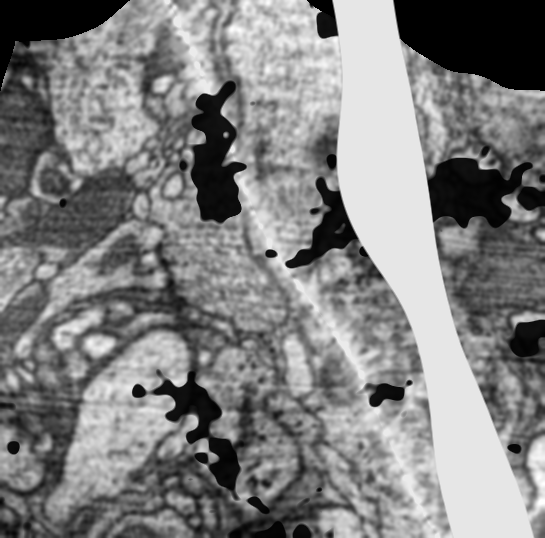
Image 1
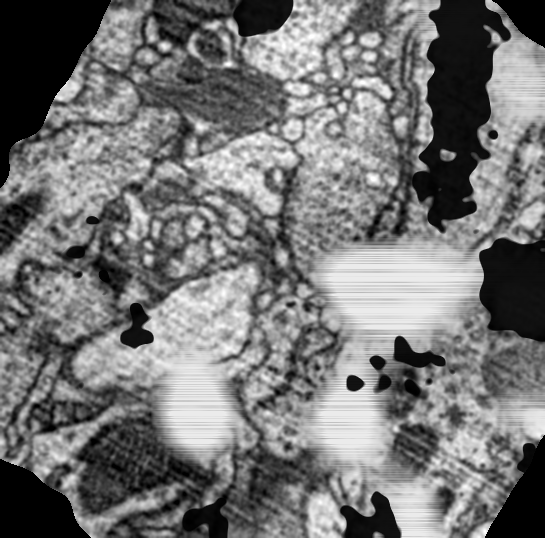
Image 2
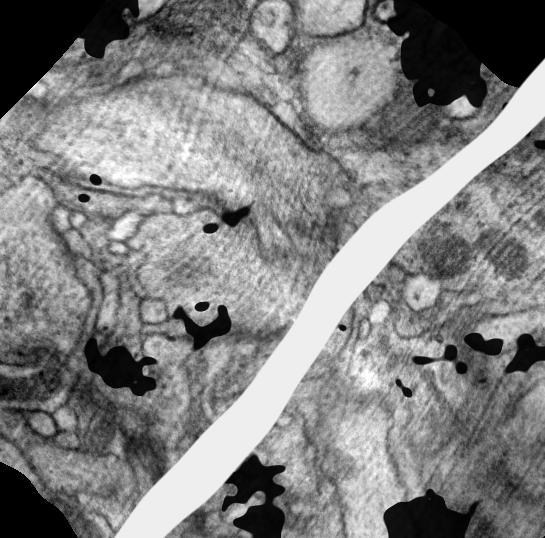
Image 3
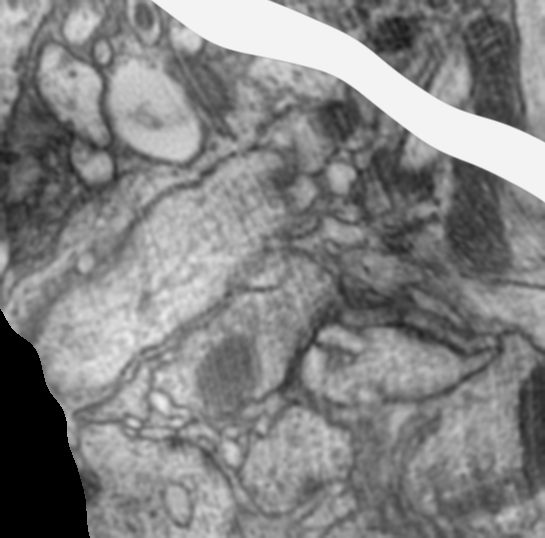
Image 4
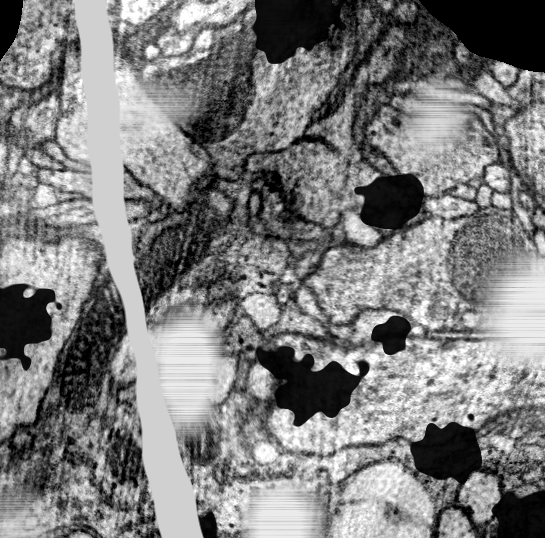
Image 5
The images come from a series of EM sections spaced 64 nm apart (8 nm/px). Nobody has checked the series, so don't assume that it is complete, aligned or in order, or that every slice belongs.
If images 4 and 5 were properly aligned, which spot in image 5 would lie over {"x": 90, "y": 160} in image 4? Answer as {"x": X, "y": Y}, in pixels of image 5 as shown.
{"x": 477, "y": 503}

